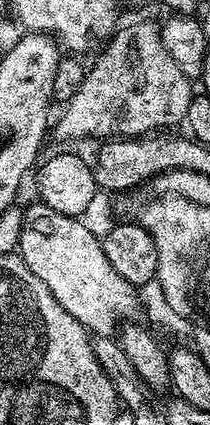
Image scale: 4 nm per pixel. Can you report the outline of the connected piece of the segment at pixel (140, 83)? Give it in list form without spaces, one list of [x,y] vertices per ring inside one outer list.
[[[154,22],[152,23],[132,23],[129,27],[121,26],[119,30],[115,32],[103,44],[104,52],[96,59],[96,64],[93,67],[89,66],[84,72],[84,80],[82,85],[78,85],[78,93],[74,93],[74,97],[70,97],[64,104],[64,112],[60,115],[60,120],[55,120],[54,131],[56,127],[56,135],[60,139],[84,139],[87,135],[104,135],[100,137],[143,137],[149,133],[159,132],[161,129],[172,129],[175,123],[178,125],[184,123],[186,117],[186,109],[190,109],[190,101],[194,94],[193,80],[186,77],[186,73],[182,73],[182,69],[178,69],[178,65],[174,65],[174,57],[170,57],[170,53],[166,53],[166,45],[162,45],[160,40],[160,28]]]

